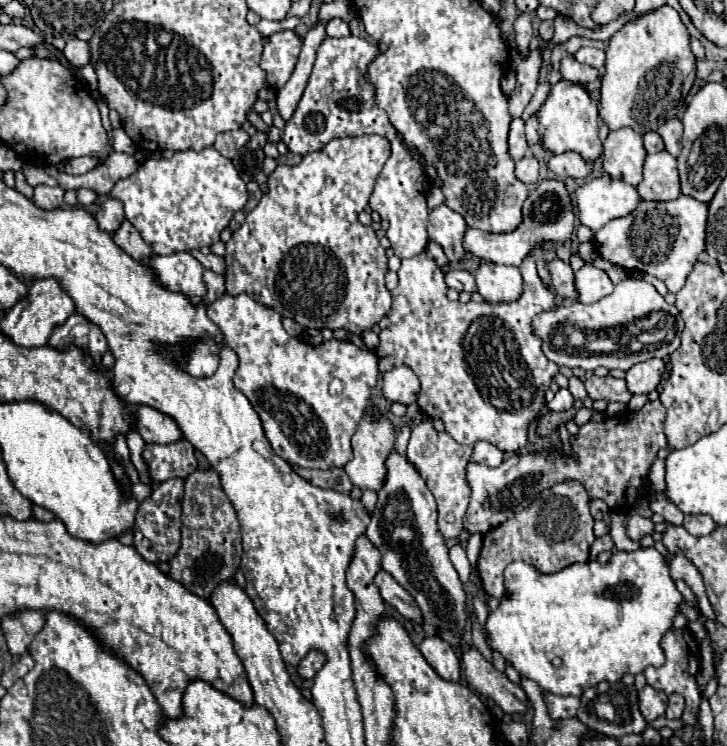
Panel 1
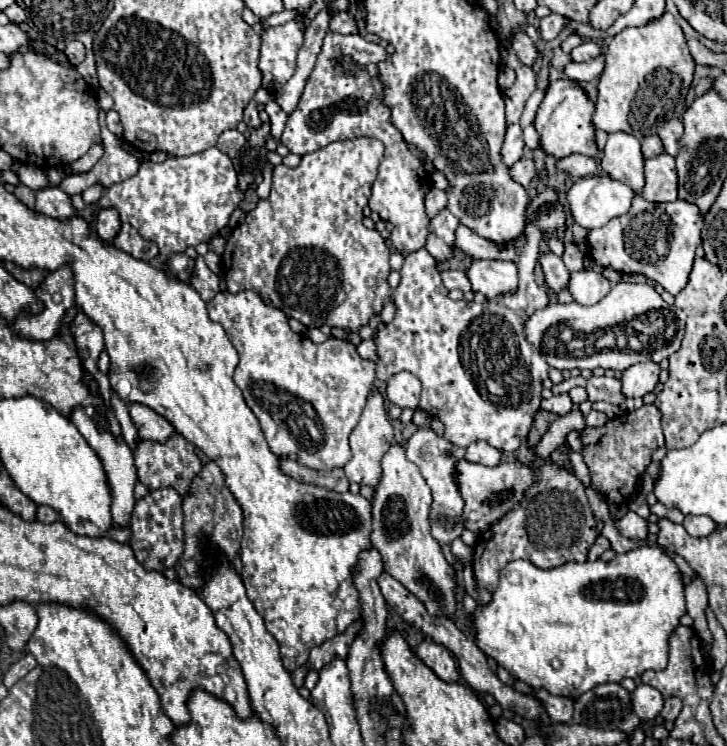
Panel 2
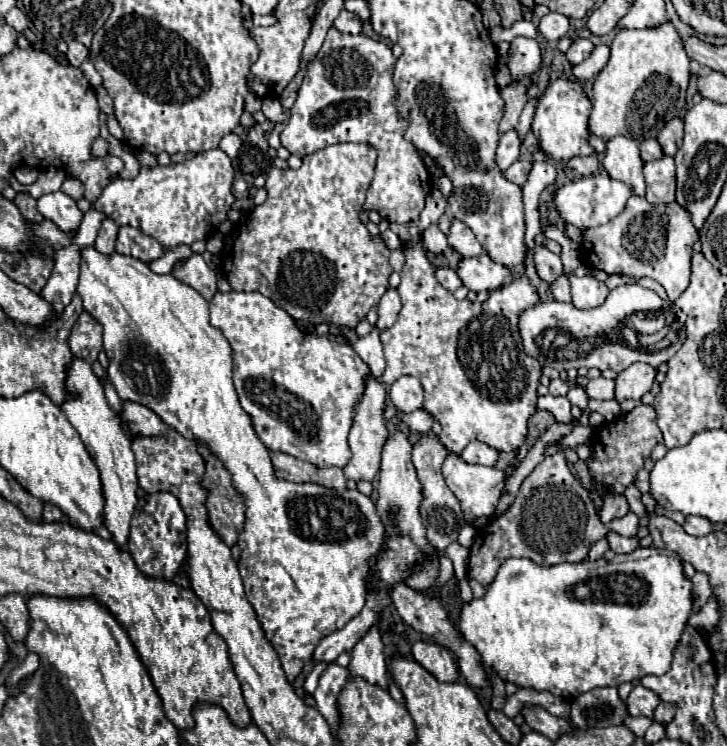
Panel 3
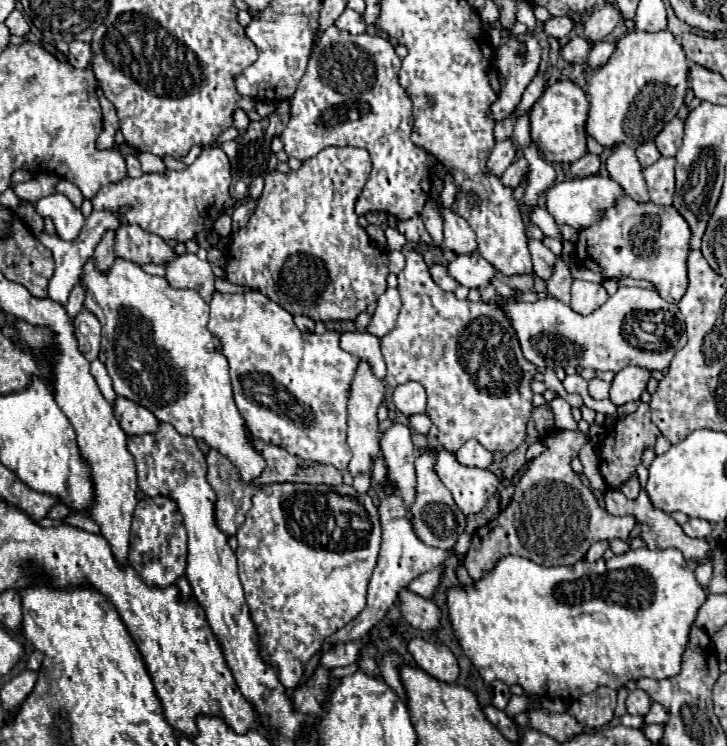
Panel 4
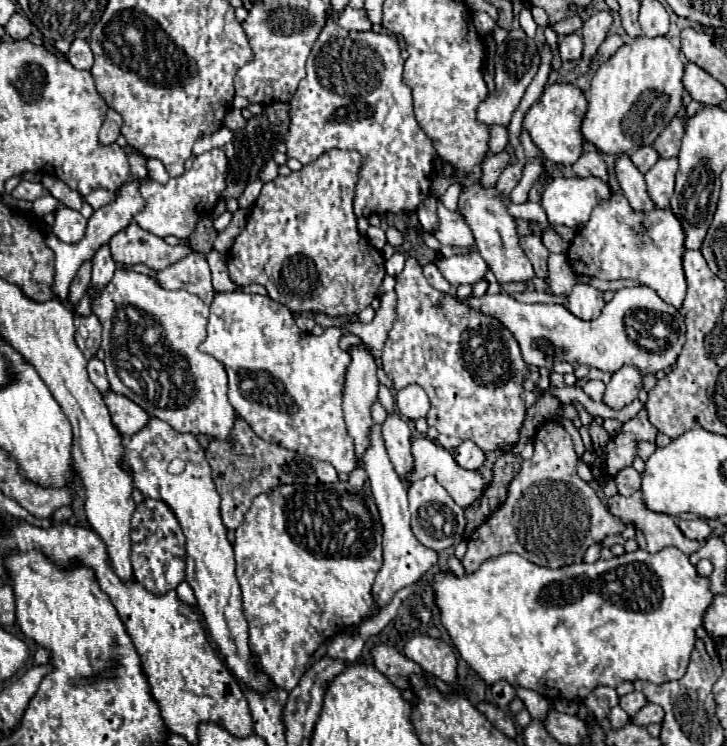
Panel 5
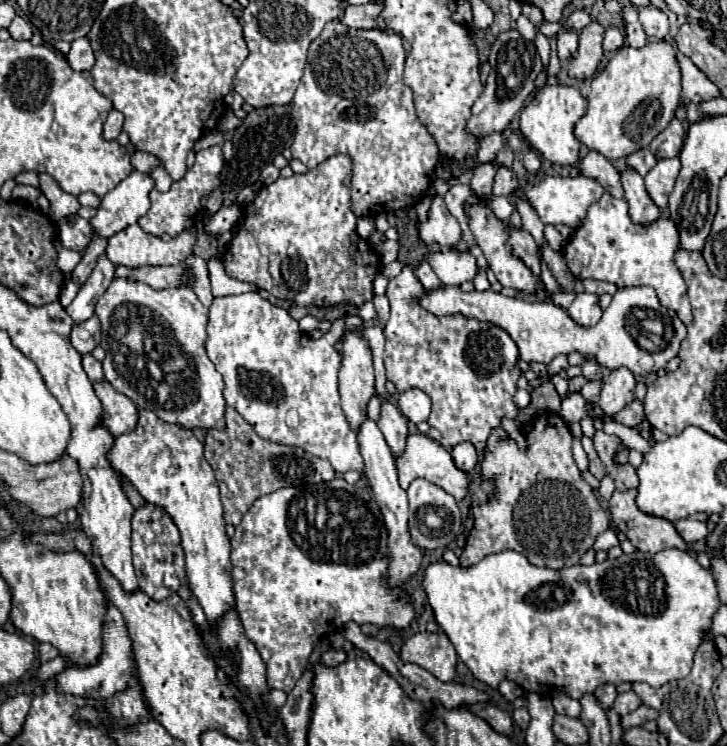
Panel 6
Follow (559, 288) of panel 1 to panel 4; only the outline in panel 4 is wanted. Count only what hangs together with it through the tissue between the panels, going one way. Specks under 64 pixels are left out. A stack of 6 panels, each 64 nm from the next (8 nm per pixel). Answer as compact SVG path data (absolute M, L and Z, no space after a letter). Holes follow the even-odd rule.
M528 240L528 248L530 248L532 262L534 262L534 274L542 280L548 280L552 274L556 256L542 244L542 240Z

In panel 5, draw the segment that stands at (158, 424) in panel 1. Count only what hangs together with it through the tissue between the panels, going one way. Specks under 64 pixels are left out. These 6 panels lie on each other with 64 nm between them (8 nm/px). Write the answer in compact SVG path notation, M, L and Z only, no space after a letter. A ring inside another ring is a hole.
M112 390L104 392L102 396L104 396L106 406L110 410L112 424L118 428L120 434L136 434L138 430L144 428L144 424L148 420L148 414L138 404L134 404L126 396L116 394Z

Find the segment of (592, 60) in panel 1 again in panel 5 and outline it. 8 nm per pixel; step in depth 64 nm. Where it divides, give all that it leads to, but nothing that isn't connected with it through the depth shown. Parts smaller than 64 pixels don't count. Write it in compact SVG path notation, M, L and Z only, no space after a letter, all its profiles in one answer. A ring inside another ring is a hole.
M578 34L560 36L558 46L560 46L562 60L578 60L582 56L582 38Z

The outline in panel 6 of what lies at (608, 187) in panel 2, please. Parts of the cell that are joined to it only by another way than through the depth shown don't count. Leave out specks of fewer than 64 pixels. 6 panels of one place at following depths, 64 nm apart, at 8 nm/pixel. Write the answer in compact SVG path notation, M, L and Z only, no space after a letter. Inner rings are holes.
M546 176L542 178L538 184L530 184L524 188L524 198L530 202L530 206L534 208L534 212L540 216L540 220L544 224L568 224L570 228L578 228L586 208L596 202L600 196L604 194L604 188L600 186L600 182L596 182L594 178L586 178L586 176L576 176L576 178L562 178L562 176Z

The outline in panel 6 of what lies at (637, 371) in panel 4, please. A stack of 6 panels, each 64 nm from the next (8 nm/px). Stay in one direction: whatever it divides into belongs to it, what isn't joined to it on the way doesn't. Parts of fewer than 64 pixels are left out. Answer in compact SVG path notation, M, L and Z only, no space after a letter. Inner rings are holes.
M616 368L602 384L598 406L604 414L614 416L634 400L636 378L628 368Z

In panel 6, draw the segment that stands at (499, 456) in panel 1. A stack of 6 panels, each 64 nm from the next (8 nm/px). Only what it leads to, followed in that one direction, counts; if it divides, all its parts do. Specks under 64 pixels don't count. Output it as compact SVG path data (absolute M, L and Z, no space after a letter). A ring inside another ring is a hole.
M462 442L462 444L456 444L452 448L452 460L456 464L456 468L468 472L472 470L476 464L478 464L478 454L476 454L476 448L470 444L470 442Z

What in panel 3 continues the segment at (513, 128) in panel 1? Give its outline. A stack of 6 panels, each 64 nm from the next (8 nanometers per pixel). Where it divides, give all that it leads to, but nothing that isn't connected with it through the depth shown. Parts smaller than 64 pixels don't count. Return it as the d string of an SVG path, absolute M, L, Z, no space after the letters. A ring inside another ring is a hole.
M510 130L506 134L500 136L500 142L498 142L498 150L496 150L496 164L498 168L504 172L512 162L518 160L520 156L520 138L516 134L516 130Z

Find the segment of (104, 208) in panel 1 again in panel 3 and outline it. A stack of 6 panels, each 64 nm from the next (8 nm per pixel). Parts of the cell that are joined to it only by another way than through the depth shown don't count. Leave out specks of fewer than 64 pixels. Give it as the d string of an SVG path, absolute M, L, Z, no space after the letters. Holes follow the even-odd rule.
M106 218L106 220L102 222L102 228L100 228L100 232L98 232L98 238L96 238L94 248L98 248L98 252L102 252L102 254L114 252L116 234L118 234L118 224L116 224L114 220Z

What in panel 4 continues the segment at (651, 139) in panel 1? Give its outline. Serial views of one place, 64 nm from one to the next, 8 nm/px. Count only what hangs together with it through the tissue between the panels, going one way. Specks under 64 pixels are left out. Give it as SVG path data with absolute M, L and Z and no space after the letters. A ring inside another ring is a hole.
M646 142L636 148L636 156L638 156L638 162L642 164L642 168L648 168L650 164L654 164L660 158L660 152L654 142Z

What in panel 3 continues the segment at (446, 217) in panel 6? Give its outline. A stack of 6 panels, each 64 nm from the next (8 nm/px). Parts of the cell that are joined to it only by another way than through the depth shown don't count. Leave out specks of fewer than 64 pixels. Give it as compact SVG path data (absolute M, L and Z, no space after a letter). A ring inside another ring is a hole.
M452 220L450 232L448 232L448 244L464 258L484 254L484 248L476 240L474 232L470 228L466 228L466 224L462 224L460 220Z

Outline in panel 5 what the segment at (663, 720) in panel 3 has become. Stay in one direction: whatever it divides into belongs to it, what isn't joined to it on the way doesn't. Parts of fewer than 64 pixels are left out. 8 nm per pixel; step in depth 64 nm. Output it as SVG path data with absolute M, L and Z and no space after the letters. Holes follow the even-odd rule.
M646 704L646 706L642 708L642 712L636 712L636 714L630 718L630 722L638 724L638 726L648 726L648 724L652 724L652 722L662 722L662 718L664 718L664 712L662 712L660 706L656 706L656 704Z

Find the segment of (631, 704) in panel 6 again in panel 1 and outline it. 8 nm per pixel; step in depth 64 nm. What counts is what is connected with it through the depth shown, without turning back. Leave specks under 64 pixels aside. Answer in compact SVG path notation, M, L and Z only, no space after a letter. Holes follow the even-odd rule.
M644 686L640 692L638 692L638 708L642 712L642 716L652 722L654 718L662 716L664 710L666 710L666 702L668 702L668 696L660 690L654 690L652 686Z

